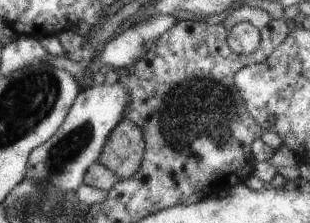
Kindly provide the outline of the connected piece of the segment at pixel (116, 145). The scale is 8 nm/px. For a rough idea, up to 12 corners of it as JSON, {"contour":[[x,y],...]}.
{"contour":[[132,120],[109,132],[98,162],[122,180],[139,169],[144,139]]}

